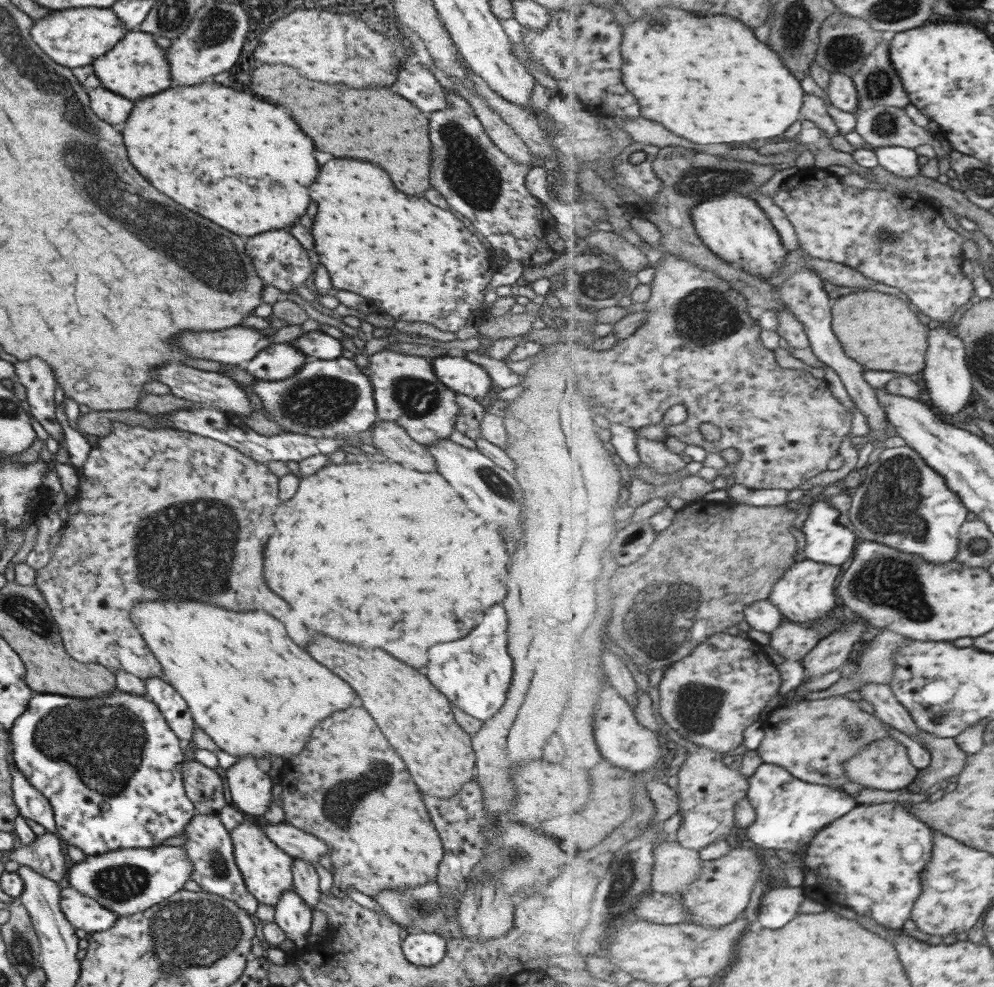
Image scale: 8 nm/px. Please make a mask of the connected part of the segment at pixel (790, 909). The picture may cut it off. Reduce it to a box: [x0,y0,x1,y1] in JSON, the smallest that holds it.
[758,885,805,929]

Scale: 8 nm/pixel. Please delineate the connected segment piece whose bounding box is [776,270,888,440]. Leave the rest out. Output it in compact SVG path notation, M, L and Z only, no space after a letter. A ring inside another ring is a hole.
M801 270L801 274L791 276L785 284L776 289L779 290L779 295L781 295L784 304L791 309L791 313L798 321L803 323L813 353L818 357L818 360L836 372L852 402L868 416L870 431L873 434L872 438L877 440L877 438L881 438L887 432L888 419L886 419L886 410L881 405L875 388L871 387L864 379L864 372L866 371L864 366L850 356L847 356L842 347L842 342L833 327L833 299L829 298L824 282L823 278L819 274L815 274L813 270Z

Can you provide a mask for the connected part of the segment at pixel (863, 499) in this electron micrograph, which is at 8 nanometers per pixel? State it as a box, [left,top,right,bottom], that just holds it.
[848,445,969,564]

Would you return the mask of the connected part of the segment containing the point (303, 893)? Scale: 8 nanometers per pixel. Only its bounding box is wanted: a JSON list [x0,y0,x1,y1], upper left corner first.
[291,858,323,908]

